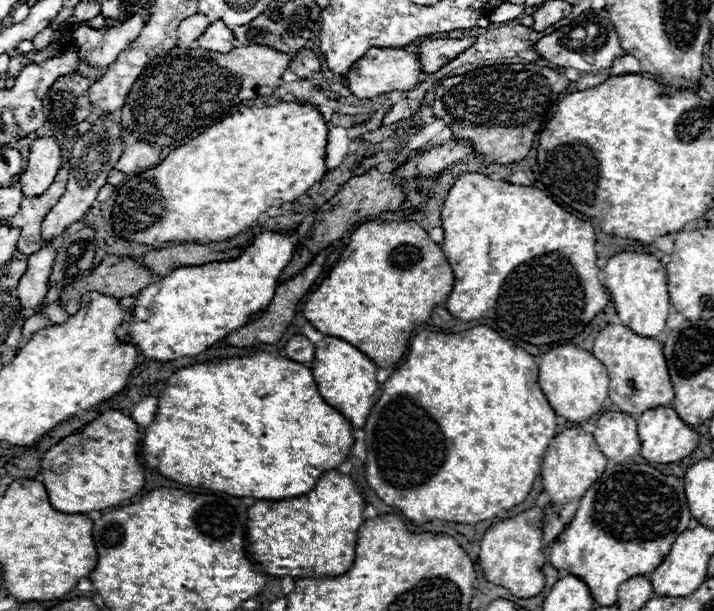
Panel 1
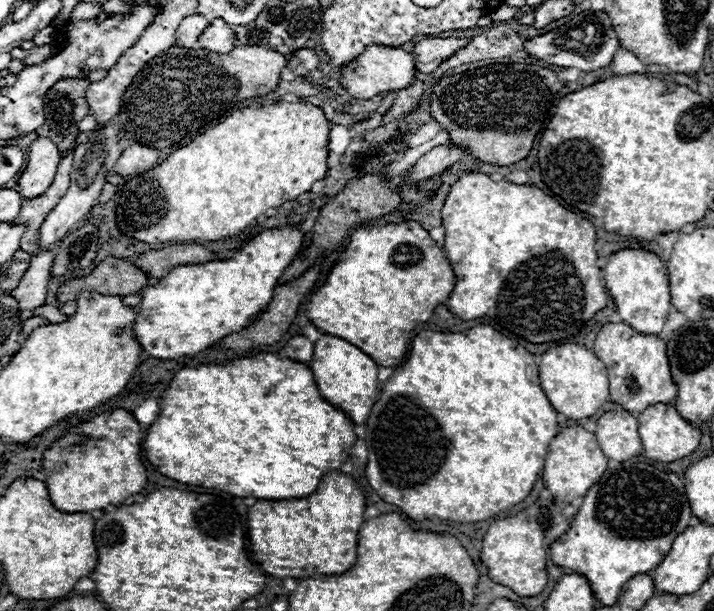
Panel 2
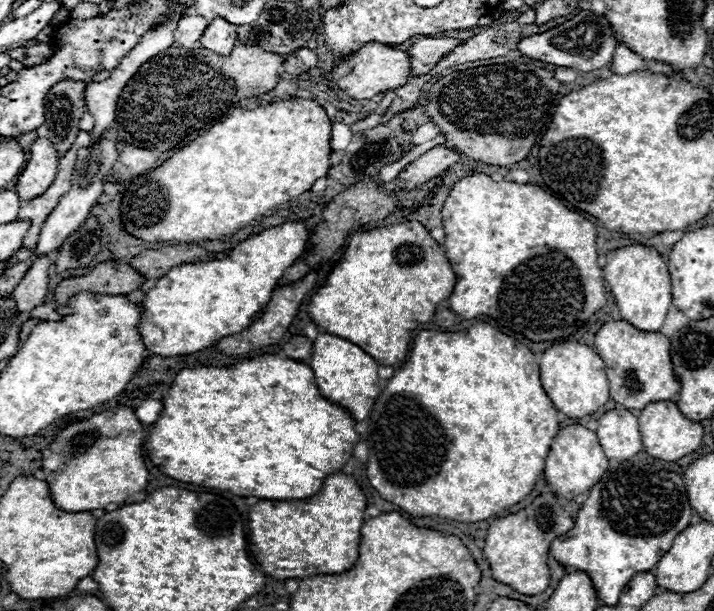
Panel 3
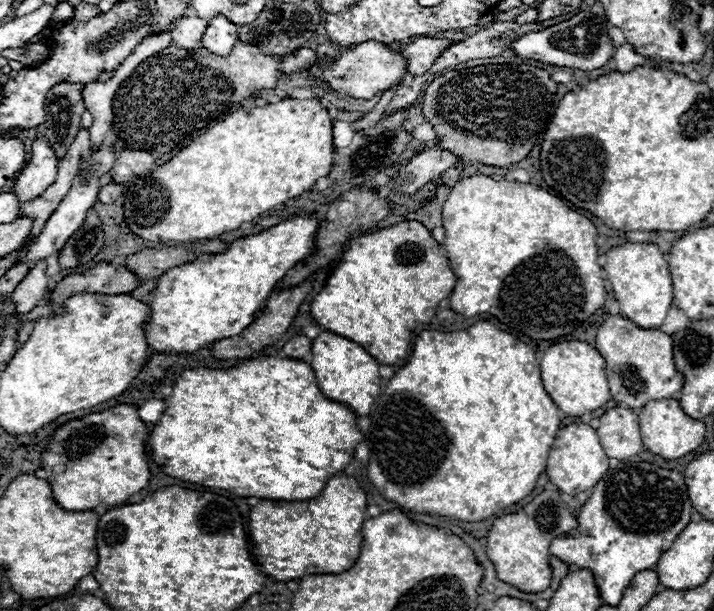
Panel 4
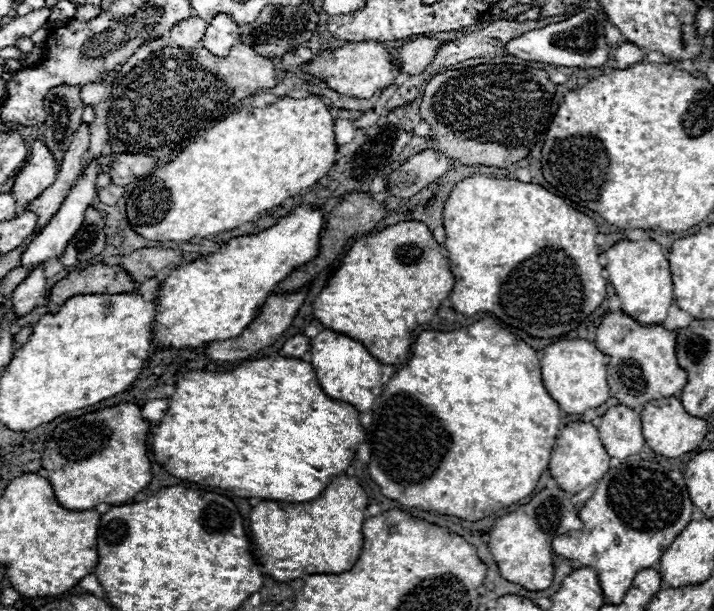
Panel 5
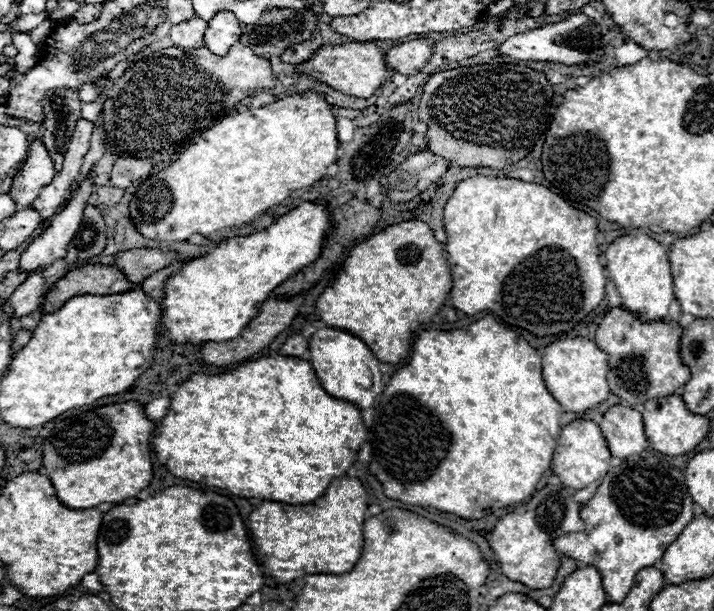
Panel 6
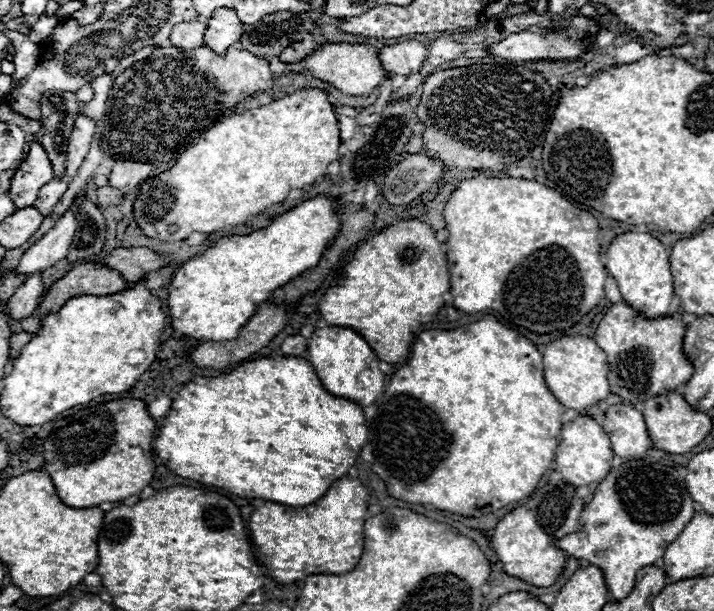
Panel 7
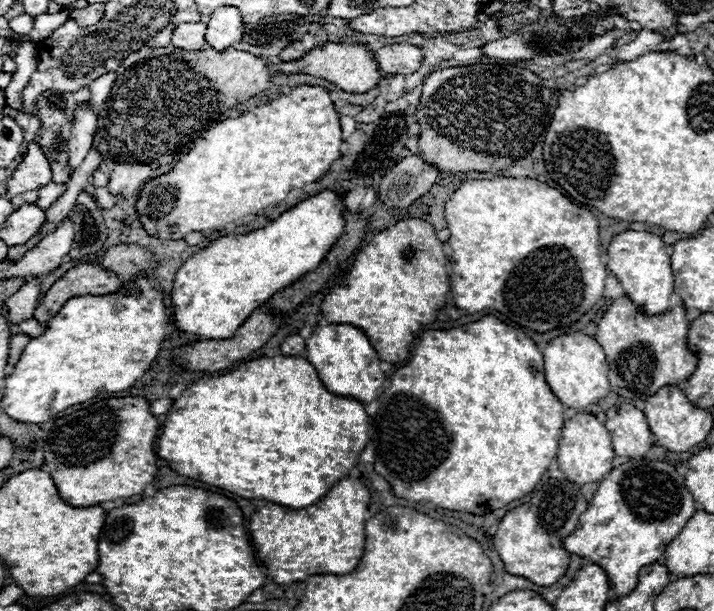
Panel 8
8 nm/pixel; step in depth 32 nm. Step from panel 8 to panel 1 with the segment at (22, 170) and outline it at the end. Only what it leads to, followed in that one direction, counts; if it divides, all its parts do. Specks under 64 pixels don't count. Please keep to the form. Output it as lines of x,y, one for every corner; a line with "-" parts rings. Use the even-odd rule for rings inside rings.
52,136
36,138
30,146
28,166
20,176
24,196
40,196
54,182
64,160
64,152

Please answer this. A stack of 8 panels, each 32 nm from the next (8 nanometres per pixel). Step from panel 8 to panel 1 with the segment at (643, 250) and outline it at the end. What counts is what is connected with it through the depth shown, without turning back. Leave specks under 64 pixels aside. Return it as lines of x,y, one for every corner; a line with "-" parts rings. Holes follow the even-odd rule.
620,252
608,258
608,264
604,268
604,286
608,288
616,306
616,314
624,326
644,338
656,338
664,332
670,314
670,302
666,288
666,270
660,260
638,252

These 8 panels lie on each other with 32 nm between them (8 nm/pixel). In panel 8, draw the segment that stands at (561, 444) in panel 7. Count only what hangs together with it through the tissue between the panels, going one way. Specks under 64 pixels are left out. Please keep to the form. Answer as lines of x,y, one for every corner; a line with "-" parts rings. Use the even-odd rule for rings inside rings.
580,412
572,420
564,422
564,428
560,432
558,440
558,452
556,452
556,462
558,468
564,472
564,476
574,482
574,484
588,484
588,482
598,482
602,480
610,470
612,470
612,460
614,460
614,448
608,432
604,426
586,412

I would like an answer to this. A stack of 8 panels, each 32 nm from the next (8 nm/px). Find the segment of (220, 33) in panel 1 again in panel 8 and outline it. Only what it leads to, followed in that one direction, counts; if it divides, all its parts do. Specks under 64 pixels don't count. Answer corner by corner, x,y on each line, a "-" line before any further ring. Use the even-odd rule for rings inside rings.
216,8
208,20
206,30
206,42
218,50
224,52
228,46
238,42
244,34
244,22
240,18
238,8

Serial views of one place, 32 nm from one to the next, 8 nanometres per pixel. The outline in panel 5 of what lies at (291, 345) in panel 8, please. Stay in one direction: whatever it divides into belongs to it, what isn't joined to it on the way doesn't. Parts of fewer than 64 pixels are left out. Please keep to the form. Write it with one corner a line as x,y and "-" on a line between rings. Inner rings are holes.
294,336
282,346
282,354
292,356
292,358
300,358
308,350
310,350
310,338
306,338
306,336

